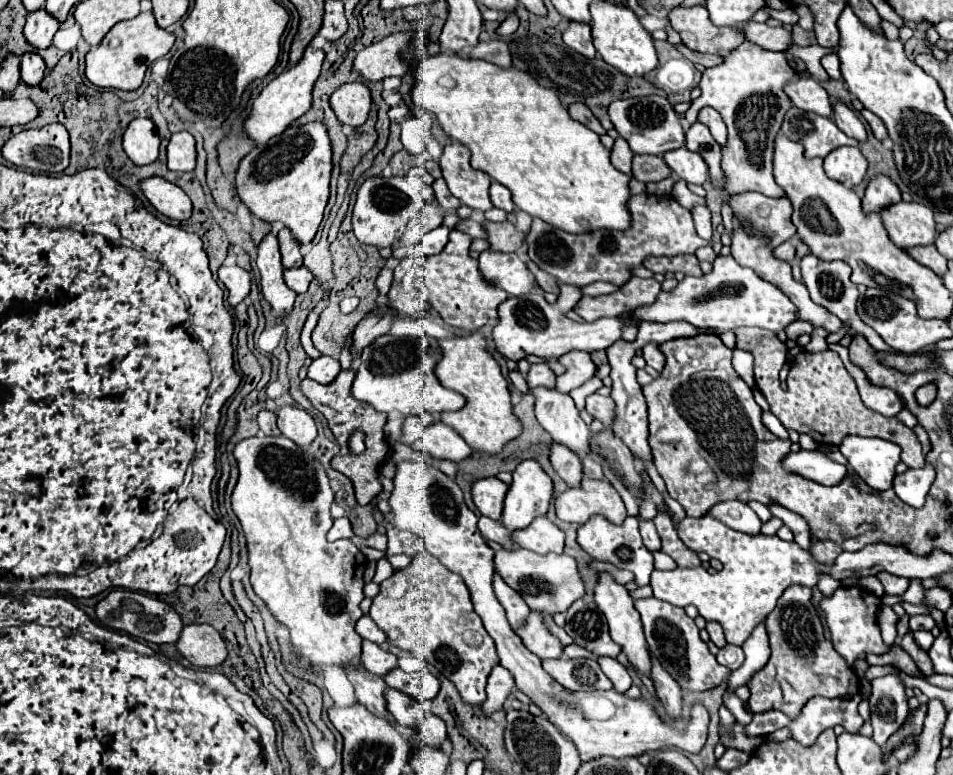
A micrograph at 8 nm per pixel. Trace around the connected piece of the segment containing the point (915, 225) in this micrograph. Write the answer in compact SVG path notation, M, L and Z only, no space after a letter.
M899 201L881 211L883 225L891 241L901 247L929 245L935 239L935 217L933 211L923 203Z

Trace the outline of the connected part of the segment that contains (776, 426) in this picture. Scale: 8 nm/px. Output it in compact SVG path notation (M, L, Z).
M763 411L763 417L761 417L761 421L763 421L763 425L771 431L771 433L775 433L777 437L789 437L789 433L787 433L787 429L781 425L781 421L771 413L771 411Z

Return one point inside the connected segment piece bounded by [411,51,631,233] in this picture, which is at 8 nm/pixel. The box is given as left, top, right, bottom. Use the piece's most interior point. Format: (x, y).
(519, 133)

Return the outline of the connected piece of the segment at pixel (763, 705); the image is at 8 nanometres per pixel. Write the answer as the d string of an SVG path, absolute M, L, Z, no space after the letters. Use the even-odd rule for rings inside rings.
M791 585L791 589L787 589L783 597L779 597L777 607L767 615L771 659L747 681L747 687L751 691L747 705L751 713L777 709L787 713L789 717L795 717L795 713L799 713L799 709L803 709L803 705L815 695L853 697L859 693L861 683L855 671L833 649L833 643L825 639L823 623L819 619L819 613L815 611L811 597L813 591L809 587Z

